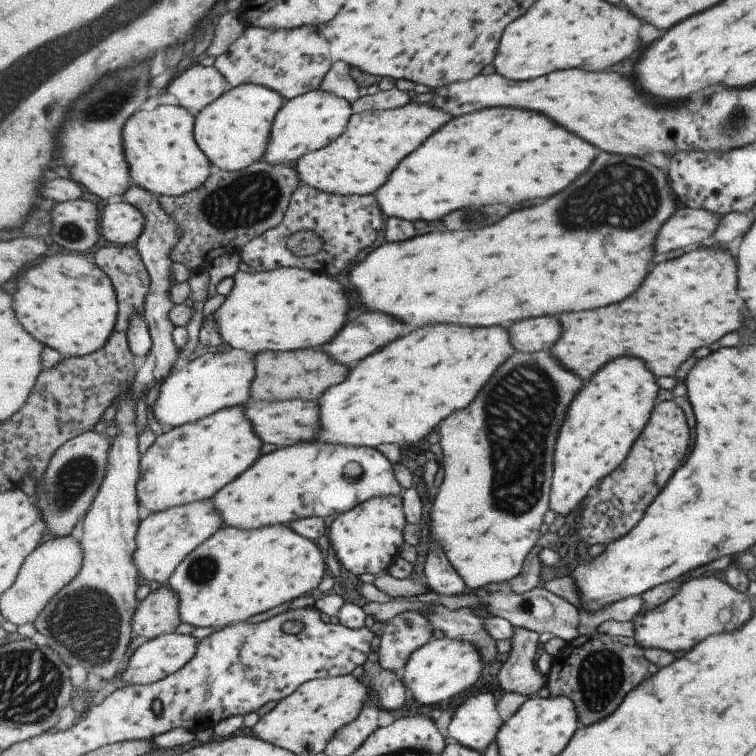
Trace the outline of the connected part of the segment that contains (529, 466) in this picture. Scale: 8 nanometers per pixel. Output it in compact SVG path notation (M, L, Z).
M541 350L535 353L516 352L497 370L497 376L493 376L493 380L489 380L489 384L485 384L485 390L481 390L481 396L477 396L477 400L461 410L461 412L453 412L453 416L449 416L449 420L445 420L445 424L441 424L441 434L443 434L443 450L445 450L445 460L443 460L444 478L439 486L437 496L432 500L433 506L430 511L430 536L432 540L444 549L444 554L451 562L451 565L457 568L458 573L464 578L469 588L473 591L479 591L489 587L489 584L498 582L511 582L517 579L517 576L524 572L526 561L529 554L540 544L546 540L541 534L541 526L545 522L545 514L550 510L550 494L552 493L552 480L554 477L553 460L556 459L557 434L559 428L567 416L570 404L576 399L577 394L587 382L583 382L581 376L569 372L563 368L563 364L549 352L549 350Z

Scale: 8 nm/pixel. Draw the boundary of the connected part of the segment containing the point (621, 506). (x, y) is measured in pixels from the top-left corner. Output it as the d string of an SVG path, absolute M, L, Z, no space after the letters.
M673 399L656 404L652 412L652 419L645 427L644 434L633 445L628 459L616 471L605 477L605 482L598 485L587 506L585 506L585 510L582 510L578 522L580 528L577 532L581 541L585 541L589 546L594 544L607 545L632 532L633 528L636 528L637 524L643 519L649 506L665 490L665 486L669 484L669 480L672 479L677 468L683 465L683 460L687 456L687 450L689 450L689 442L691 442L691 428L687 424L683 408Z

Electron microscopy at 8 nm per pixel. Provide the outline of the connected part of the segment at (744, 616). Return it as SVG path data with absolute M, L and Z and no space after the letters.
M715 576L695 578L685 582L681 590L667 603L641 612L631 623L634 627L634 640L642 648L659 648L669 652L693 650L707 636L733 632L741 628L751 618L751 602L745 594L733 590L729 585Z

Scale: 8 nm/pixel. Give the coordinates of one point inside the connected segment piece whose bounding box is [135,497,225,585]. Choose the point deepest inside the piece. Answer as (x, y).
(166, 538)

